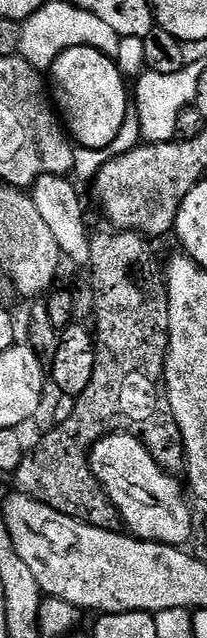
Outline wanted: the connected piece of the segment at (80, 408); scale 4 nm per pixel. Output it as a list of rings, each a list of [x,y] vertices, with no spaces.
[[[109,231],[110,233],[95,232],[90,238],[90,263],[88,272],[94,280],[94,321],[98,324],[96,328],[96,367],[92,371],[92,383],[88,383],[88,387],[73,402],[69,417],[65,418],[55,427],[51,433],[46,433],[38,441],[38,446],[32,451],[27,452],[26,458],[20,463],[16,474],[18,480],[17,488],[21,492],[26,493],[29,497],[34,497],[40,503],[44,503],[48,507],[52,507],[56,511],[60,511],[64,515],[68,515],[72,519],[84,522],[85,525],[92,527],[100,527],[101,529],[117,530],[120,525],[118,516],[118,508],[108,499],[108,495],[103,491],[102,484],[96,479],[96,475],[90,466],[90,451],[94,448],[94,444],[102,437],[107,437],[110,433],[131,433],[139,441],[144,443],[144,447],[152,455],[152,459],[156,459],[156,463],[160,463],[160,467],[166,473],[175,475],[181,474],[186,467],[186,452],[184,451],[184,443],[180,435],[180,427],[176,423],[176,419],[172,415],[172,407],[168,403],[168,395],[166,394],[166,348],[170,342],[170,300],[168,299],[168,291],[166,290],[166,278],[164,276],[163,266],[158,265],[158,257],[154,254],[154,249],[149,240],[140,233],[132,233],[129,231]]]

